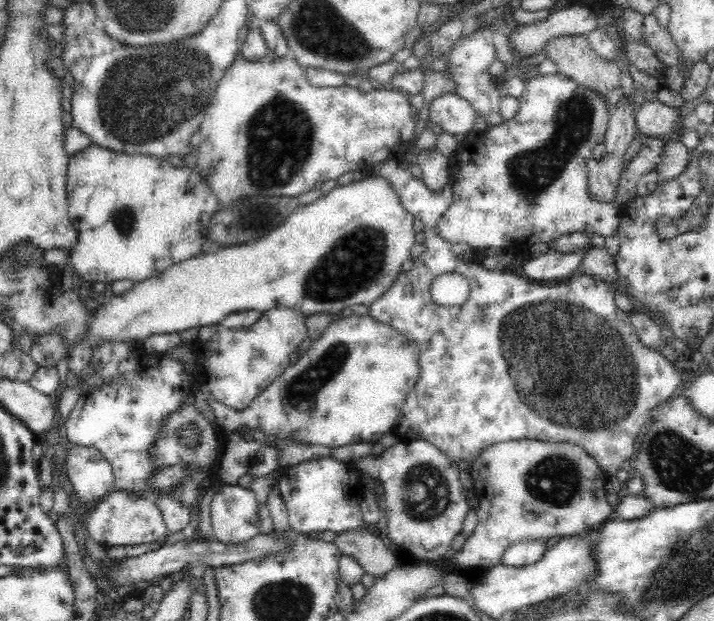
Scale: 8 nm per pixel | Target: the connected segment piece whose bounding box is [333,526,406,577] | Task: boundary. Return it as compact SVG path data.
M360 526L339 533L333 540L342 555L350 556L367 574L382 576L402 565L406 558L395 556L375 528Z

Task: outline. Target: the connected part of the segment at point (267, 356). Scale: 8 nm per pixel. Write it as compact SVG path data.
M285 307L262 313L256 323L244 328L226 328L223 322L200 327L191 346L196 357L194 375L220 404L244 410L292 364L290 354L306 340L307 334L304 313Z

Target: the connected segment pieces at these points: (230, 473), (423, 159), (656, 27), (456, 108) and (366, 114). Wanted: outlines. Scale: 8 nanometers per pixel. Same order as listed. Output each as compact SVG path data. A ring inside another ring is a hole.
M239 430L228 434L224 444L224 456L219 464L218 475L226 485L236 485L243 474L256 477L269 475L278 469L280 451L258 440L247 440Z
M436 148L430 153L427 151L418 153L417 158L419 167L424 173L422 180L423 184L426 184L426 188L432 194L444 192L444 188L451 182L450 159L438 153Z
M654 13L642 15L640 24L642 43L652 48L653 53L667 66L680 68L680 53L668 28L662 27Z
M444 93L434 98L428 109L429 121L439 125L443 131L453 135L472 134L476 113L472 105L456 93Z
M272 52L255 60L236 54L226 68L201 122L201 143L195 153L199 170L206 174L206 182L220 206L228 206L242 196L299 196L343 174L368 170L382 160L403 161L416 126L409 95L380 86L370 93L346 84L318 88L308 82L305 70L295 57Z

